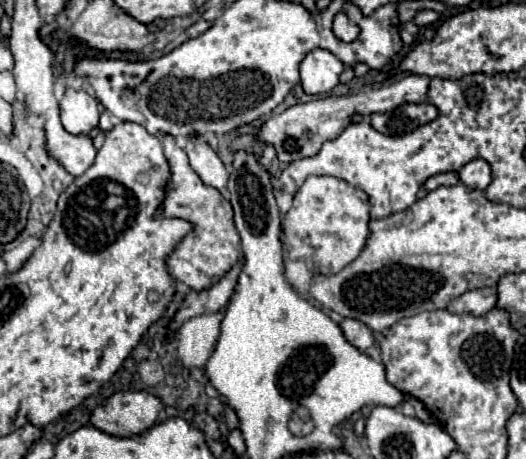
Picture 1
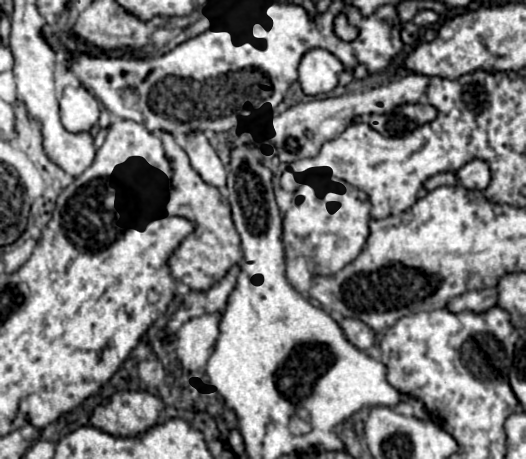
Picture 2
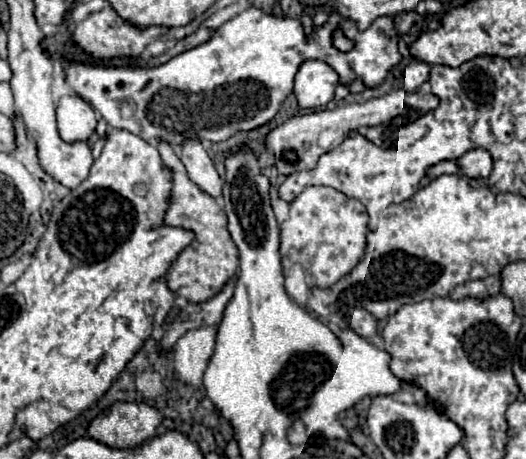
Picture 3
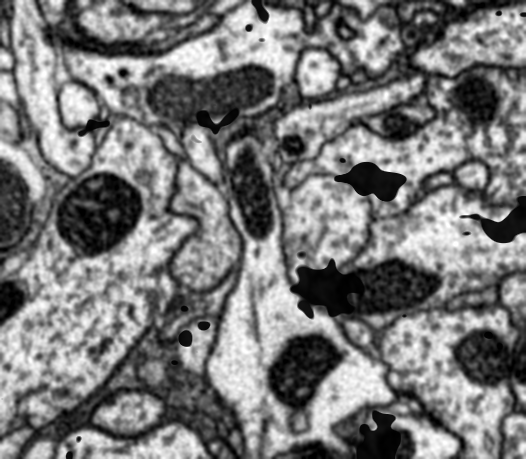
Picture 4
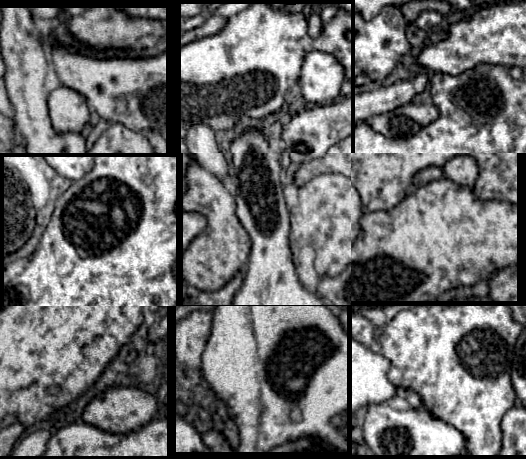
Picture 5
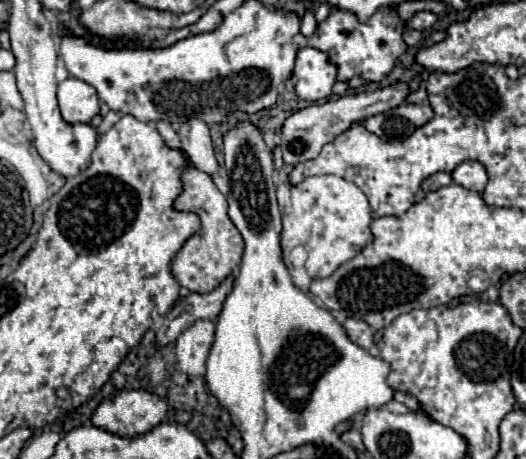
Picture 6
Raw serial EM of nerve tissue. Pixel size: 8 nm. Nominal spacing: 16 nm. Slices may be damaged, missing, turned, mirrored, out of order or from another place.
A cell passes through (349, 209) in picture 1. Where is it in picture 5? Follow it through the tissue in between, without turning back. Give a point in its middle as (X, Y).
(338, 216)

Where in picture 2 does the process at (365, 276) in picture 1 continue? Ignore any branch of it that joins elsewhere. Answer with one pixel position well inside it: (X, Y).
(453, 242)

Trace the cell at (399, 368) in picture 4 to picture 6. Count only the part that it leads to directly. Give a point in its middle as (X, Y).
(455, 361)

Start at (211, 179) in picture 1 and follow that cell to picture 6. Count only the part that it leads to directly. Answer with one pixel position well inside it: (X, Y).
(196, 141)

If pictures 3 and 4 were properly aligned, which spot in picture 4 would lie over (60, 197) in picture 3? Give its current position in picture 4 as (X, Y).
(63, 185)

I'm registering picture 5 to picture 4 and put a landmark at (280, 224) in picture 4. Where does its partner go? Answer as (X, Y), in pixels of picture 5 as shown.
(288, 223)

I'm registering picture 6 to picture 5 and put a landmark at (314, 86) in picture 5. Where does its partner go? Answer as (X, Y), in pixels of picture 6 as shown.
(308, 83)

